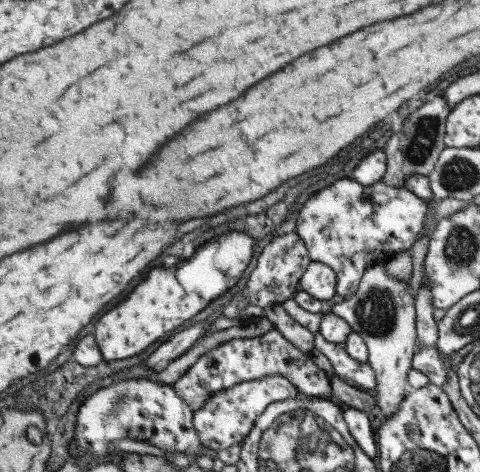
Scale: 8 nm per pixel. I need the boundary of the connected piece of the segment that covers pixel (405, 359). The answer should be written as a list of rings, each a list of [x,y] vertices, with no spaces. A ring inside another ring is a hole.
[[[383,262],[366,263],[356,290],[342,302],[331,306],[327,312],[344,319],[351,332],[359,335],[366,345],[366,362],[374,371],[376,379],[375,391],[372,393],[379,407],[375,409],[375,413],[384,418],[396,414],[407,387],[406,377],[412,368],[411,358],[417,349],[414,299],[408,281],[387,275]]]

